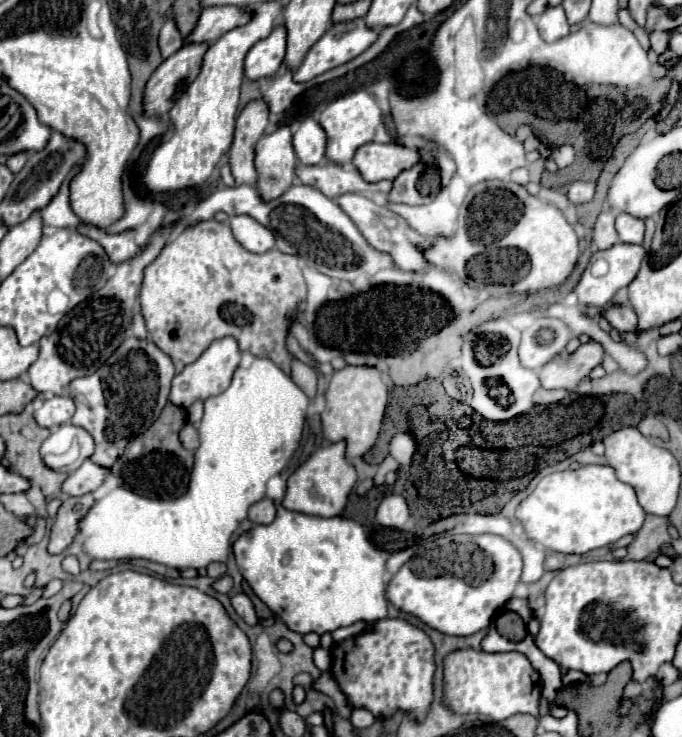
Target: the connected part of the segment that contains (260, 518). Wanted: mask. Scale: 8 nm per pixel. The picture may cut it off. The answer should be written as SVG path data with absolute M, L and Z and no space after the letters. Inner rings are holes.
M262 499L248 511L248 519L252 523L272 523L276 517L276 505L272 499Z

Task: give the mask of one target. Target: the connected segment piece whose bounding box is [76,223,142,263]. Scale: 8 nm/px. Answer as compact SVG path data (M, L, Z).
M82 223L82 225L76 227L76 231L98 241L104 247L104 251L106 251L106 255L110 257L112 263L124 263L124 261L140 255L140 251L142 251L142 245L138 245L134 241L136 229L128 229L128 231L122 231L122 233L108 233L104 229L94 227L94 225Z

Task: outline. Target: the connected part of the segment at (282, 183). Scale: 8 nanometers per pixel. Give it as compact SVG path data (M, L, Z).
M278 127L274 133L264 135L256 143L256 191L264 203L282 197L296 177L296 155L292 145L290 127Z

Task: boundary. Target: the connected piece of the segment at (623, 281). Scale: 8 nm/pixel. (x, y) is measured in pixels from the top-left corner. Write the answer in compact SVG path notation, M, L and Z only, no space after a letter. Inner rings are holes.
M614 245L608 251L600 251L590 259L590 265L586 267L576 293L578 301L584 307L606 307L614 293L622 287L626 287L632 277L636 277L642 257L644 257L642 245ZM594 259L602 259L606 263L606 271L596 271Z

